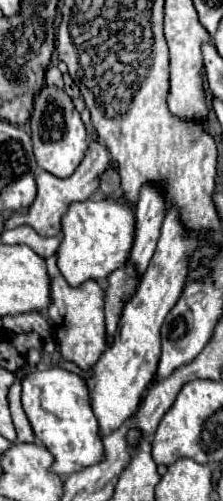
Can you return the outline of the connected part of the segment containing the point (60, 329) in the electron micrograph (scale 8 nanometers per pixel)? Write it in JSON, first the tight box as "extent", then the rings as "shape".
{"extent":[47,256,106,370],"shape":[[[51,256],[47,260],[47,270],[53,280],[51,282],[51,304],[47,308],[47,318],[55,326],[61,356],[65,360],[75,362],[81,370],[87,370],[87,368],[91,368],[91,364],[95,364],[95,360],[106,348],[105,292],[101,290],[101,286],[95,280],[89,280],[87,284],[83,284],[79,288],[71,288],[63,280],[63,276],[57,272],[55,256]]]}

